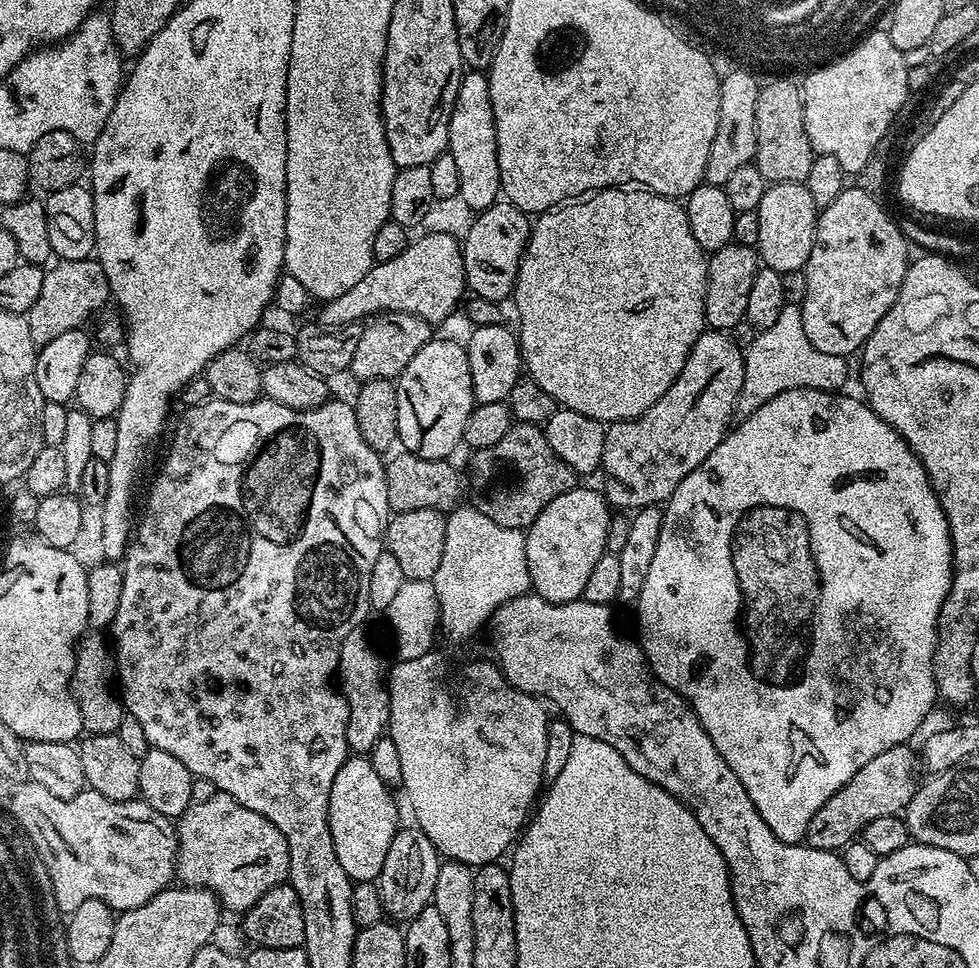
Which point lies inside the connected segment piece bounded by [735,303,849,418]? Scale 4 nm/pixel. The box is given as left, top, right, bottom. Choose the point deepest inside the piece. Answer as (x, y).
(781, 358)

